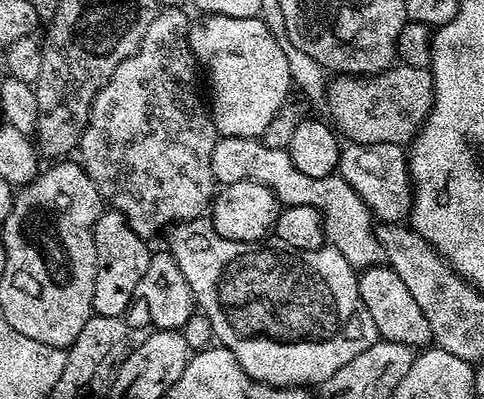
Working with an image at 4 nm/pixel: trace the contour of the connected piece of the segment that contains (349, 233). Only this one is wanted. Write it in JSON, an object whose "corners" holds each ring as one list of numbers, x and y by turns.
{"corners":[[220,136,216,141,214,146,214,154,210,154,210,166,214,170,214,178,216,179,217,185,223,186,226,184,233,184,235,180,253,180,258,182,262,186,266,186,272,193,275,194,277,201,281,205,287,206,289,204,301,204,302,206,314,206,319,210,321,216,324,217,324,239,327,241,331,247,334,247,338,250,338,254,342,254,342,258,346,258,346,262,350,262,350,266,357,270,363,270,366,268,374,268,385,263,384,259,384,248,378,242,376,237,377,225,374,223,374,217,370,209,367,208,366,202,359,197,354,190,353,186,350,186,343,180,343,178,337,174,327,176,326,178,310,178,307,174,302,174,302,170,298,170,298,166,292,164,292,159,290,154,283,148,275,148,274,146,266,146,263,139,260,138,234,138,233,136]]}

